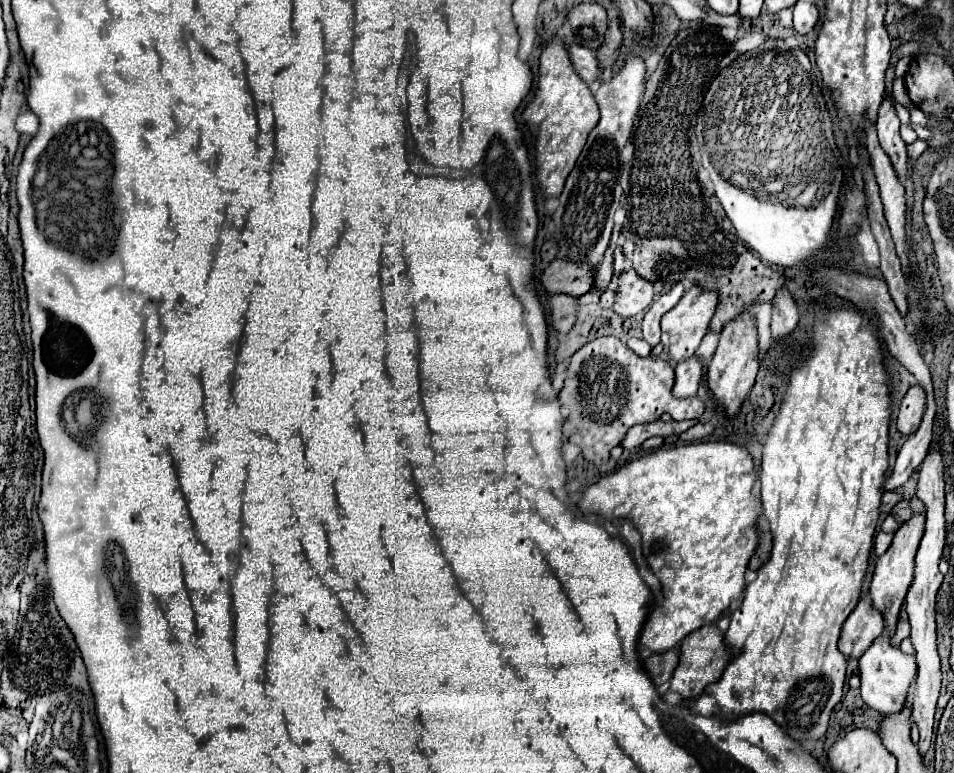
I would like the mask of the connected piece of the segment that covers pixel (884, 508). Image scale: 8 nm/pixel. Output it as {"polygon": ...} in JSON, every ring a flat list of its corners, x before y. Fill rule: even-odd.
{"polygon":[[885,492,883,502,881,502,881,512,889,512,899,500,903,500,901,492]]}

